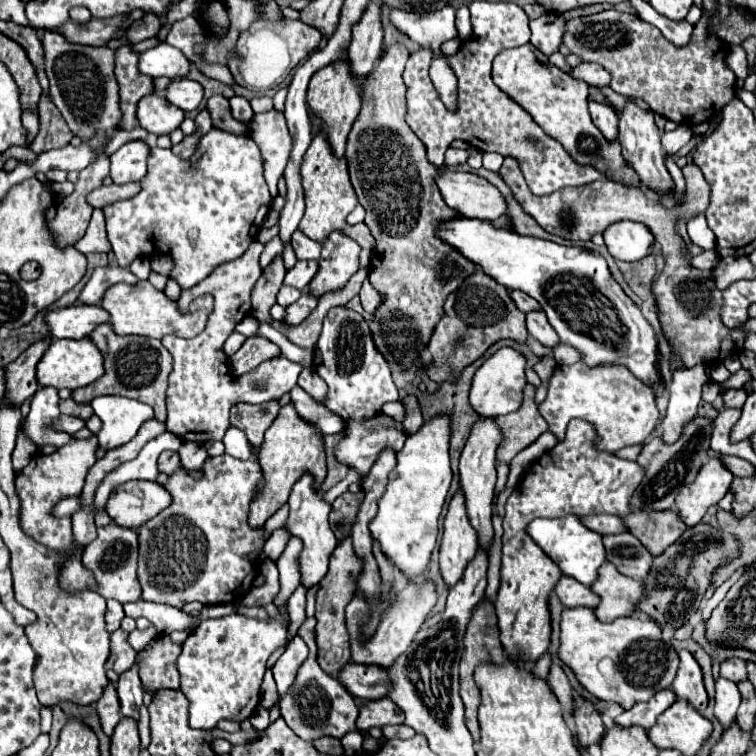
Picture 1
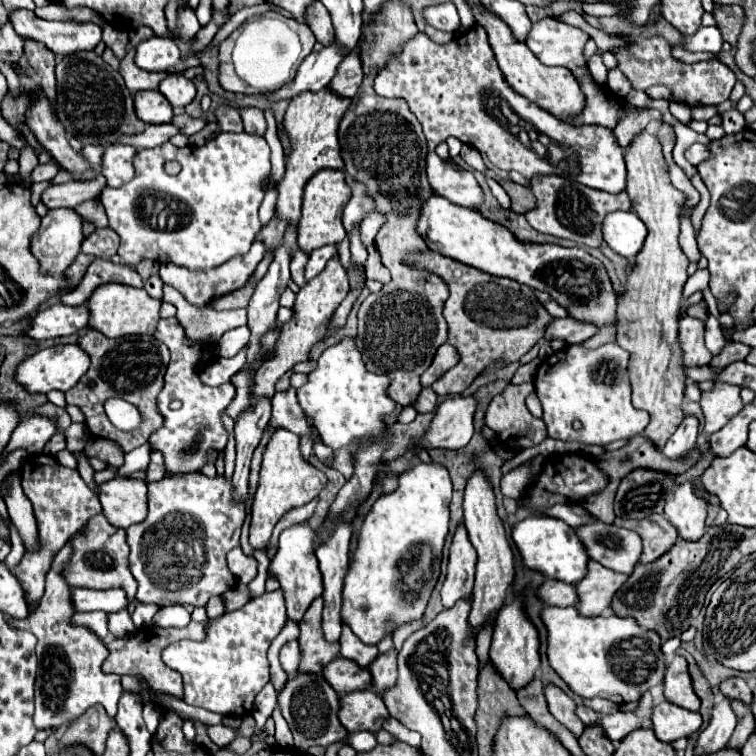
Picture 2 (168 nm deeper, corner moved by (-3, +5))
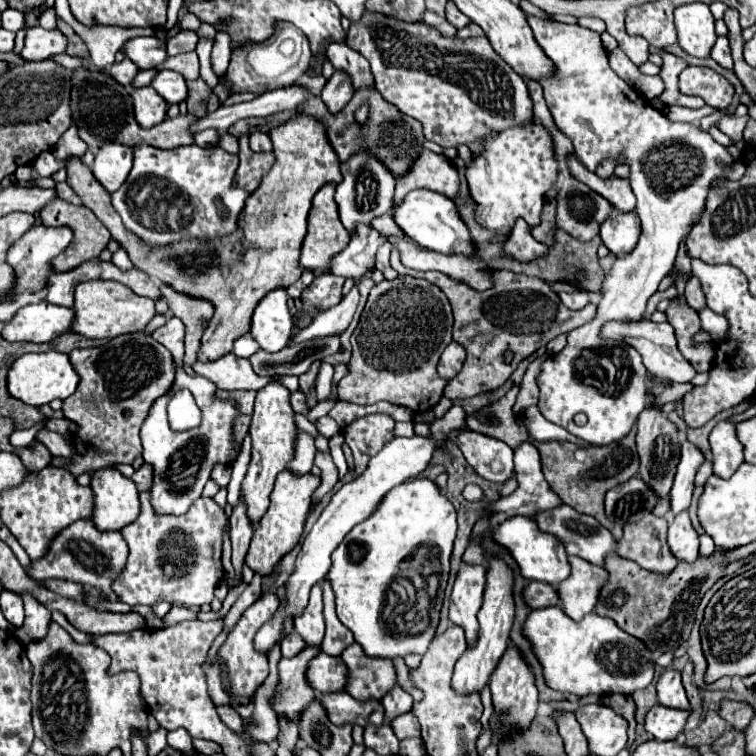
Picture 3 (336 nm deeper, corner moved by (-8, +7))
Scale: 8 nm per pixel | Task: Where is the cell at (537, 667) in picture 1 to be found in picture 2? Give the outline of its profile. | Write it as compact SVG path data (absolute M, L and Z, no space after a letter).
M535 677L531 685L527 685L527 687L521 689L521 691L517 693L517 699L519 699L519 703L523 705L523 709L529 713L529 717L531 717L535 723L539 723L541 727L545 727L547 731L551 731L569 751L581 749L579 743L577 743L577 739L575 739L565 727L561 727L561 725L551 717L551 713L547 711L547 701L545 701L545 697L543 697L543 685L541 685L541 679L539 679L539 677Z

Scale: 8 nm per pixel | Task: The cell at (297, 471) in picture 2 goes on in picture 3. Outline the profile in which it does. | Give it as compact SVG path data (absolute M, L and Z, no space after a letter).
M282 471L276 477L274 491L270 495L270 507L258 521L258 527L254 527L254 537L250 541L250 549L246 555L246 563L252 571L260 575L268 575L272 567L298 543L306 515L310 511L310 495L318 489L320 477L314 477L312 473L306 475L290 475L290 471Z

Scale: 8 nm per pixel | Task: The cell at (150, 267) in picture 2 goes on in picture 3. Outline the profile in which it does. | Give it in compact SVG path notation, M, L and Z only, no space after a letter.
M162 283L162 295L168 299L168 307L172 311L172 315L176 315L178 319L182 319L182 323L186 325L186 355L184 355L184 363L186 365L194 365L198 361L198 351L200 351L200 337L202 337L202 327L200 321L202 317L212 317L214 313L214 305L208 299L202 297L192 297L186 293L180 293L176 289L172 289L170 285Z

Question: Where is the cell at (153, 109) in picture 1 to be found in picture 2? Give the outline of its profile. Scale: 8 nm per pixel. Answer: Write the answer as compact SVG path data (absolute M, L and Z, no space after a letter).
M137 91L135 111L143 123L169 123L173 117L173 107L157 91Z

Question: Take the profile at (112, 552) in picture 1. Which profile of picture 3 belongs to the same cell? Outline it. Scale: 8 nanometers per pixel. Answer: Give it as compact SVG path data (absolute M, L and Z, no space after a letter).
M92 519L74 521L52 541L48 555L32 563L28 575L32 579L46 579L44 575L70 575L70 581L88 585L96 589L102 597L118 599L114 595L112 585L114 585L114 579L122 575L120 571L126 565L126 555L128 555L128 547L120 531L98 531Z

